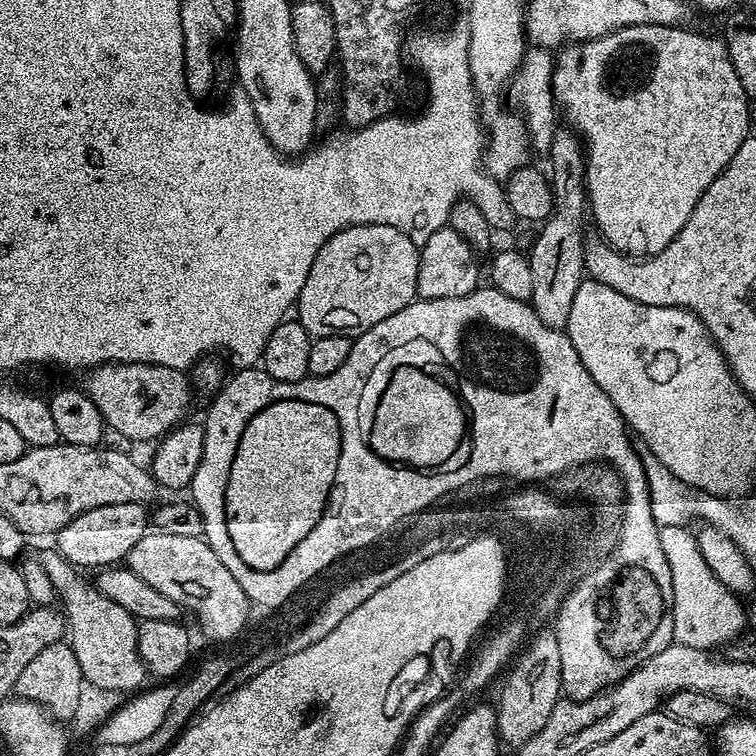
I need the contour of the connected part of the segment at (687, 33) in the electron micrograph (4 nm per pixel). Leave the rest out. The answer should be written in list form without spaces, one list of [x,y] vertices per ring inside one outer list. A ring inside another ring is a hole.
[[[643,24],[642,26],[626,26],[617,32],[606,34],[597,40],[583,41],[579,46],[565,46],[559,49],[554,60],[552,70],[552,98],[556,103],[559,115],[569,129],[584,145],[586,153],[586,204],[590,209],[590,220],[596,223],[596,228],[601,232],[603,243],[626,256],[643,258],[653,256],[666,246],[686,226],[690,214],[698,206],[702,194],[722,174],[722,170],[734,158],[738,146],[742,146],[744,137],[749,135],[748,104],[750,97],[742,90],[742,82],[738,82],[738,74],[734,74],[734,66],[728,57],[728,47],[723,39],[711,40],[700,32],[691,32],[691,27],[662,26],[661,24]]]

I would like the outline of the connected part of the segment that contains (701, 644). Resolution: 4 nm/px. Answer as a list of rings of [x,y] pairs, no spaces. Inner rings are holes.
[[[666,526],[660,529],[660,541],[662,542],[662,554],[666,554],[666,562],[670,565],[670,578],[674,582],[674,634],[673,641],[677,644],[685,644],[686,646],[694,646],[695,648],[706,648],[709,650],[716,650],[721,646],[727,646],[737,639],[745,630],[744,628],[744,608],[741,597],[732,592],[725,584],[720,582],[714,570],[710,570],[710,566],[706,566],[706,558],[702,558],[702,550],[698,550],[698,542],[696,541],[696,532],[688,526]]]

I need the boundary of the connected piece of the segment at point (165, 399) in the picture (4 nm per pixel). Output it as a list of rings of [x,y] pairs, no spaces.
[[[130,362],[129,364],[100,364],[97,368],[87,373],[88,396],[98,406],[98,410],[104,416],[104,423],[112,428],[120,436],[128,440],[152,440],[159,441],[165,432],[171,432],[177,424],[185,419],[184,414],[188,410],[188,403],[194,397],[194,388],[189,377],[181,369],[162,366],[161,364],[143,364],[142,362]]]

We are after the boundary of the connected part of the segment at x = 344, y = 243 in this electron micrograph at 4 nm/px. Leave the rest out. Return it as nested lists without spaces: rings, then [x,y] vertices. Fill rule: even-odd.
[[[355,224],[349,228],[344,228],[338,234],[334,234],[334,238],[330,238],[326,244],[318,250],[318,254],[314,258],[314,266],[310,266],[310,274],[306,274],[306,286],[302,286],[300,298],[294,305],[295,315],[298,317],[302,327],[314,338],[317,336],[358,337],[366,330],[378,326],[378,322],[390,318],[390,314],[398,314],[398,310],[402,310],[406,305],[417,299],[416,287],[418,286],[419,261],[420,250],[418,245],[414,242],[410,242],[410,238],[406,238],[406,234],[402,234],[402,230],[394,230],[394,226],[382,226],[381,224]]]

